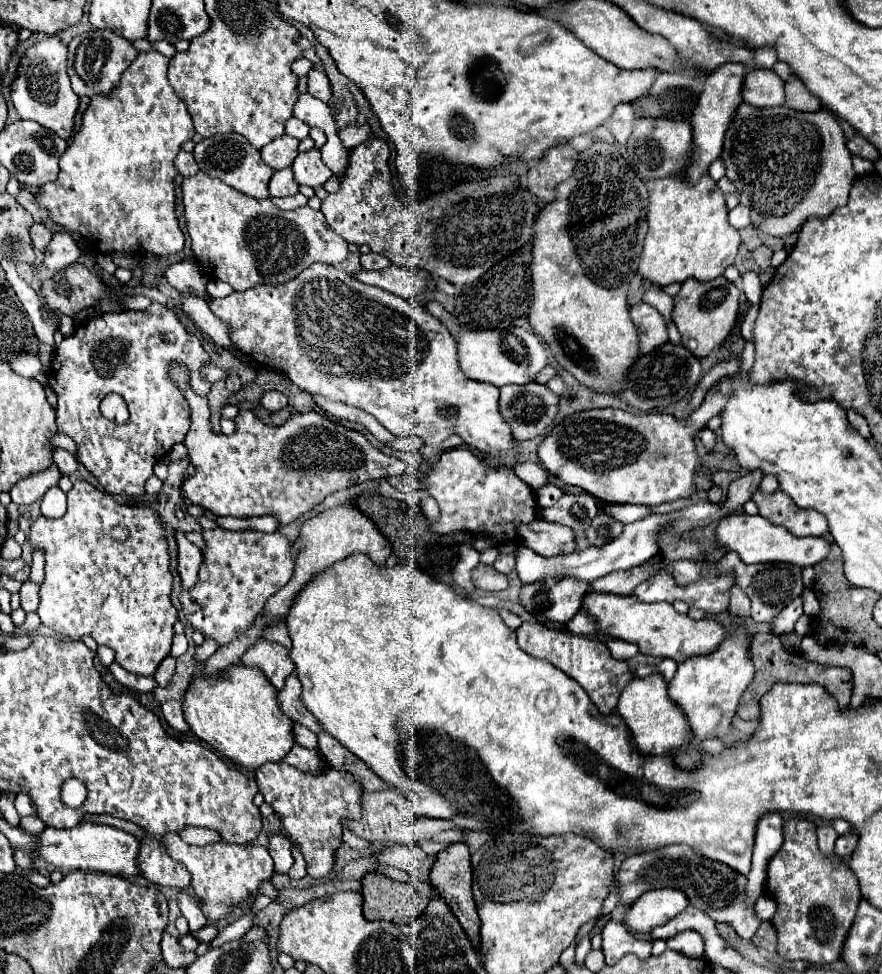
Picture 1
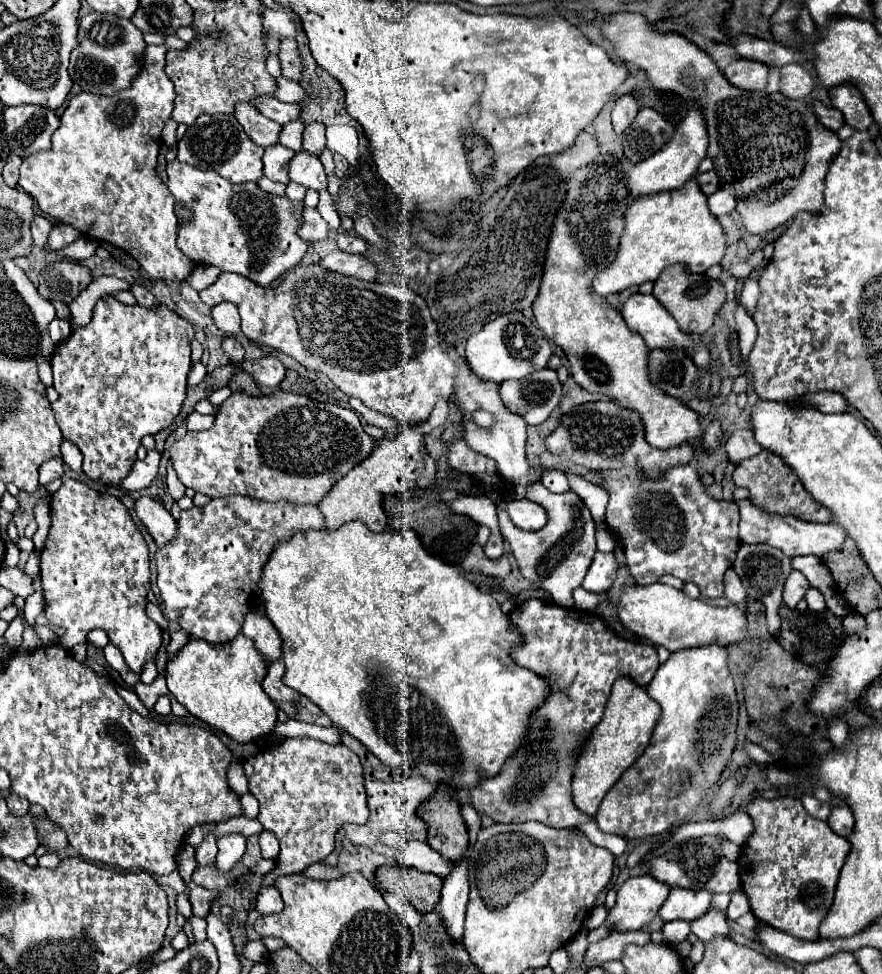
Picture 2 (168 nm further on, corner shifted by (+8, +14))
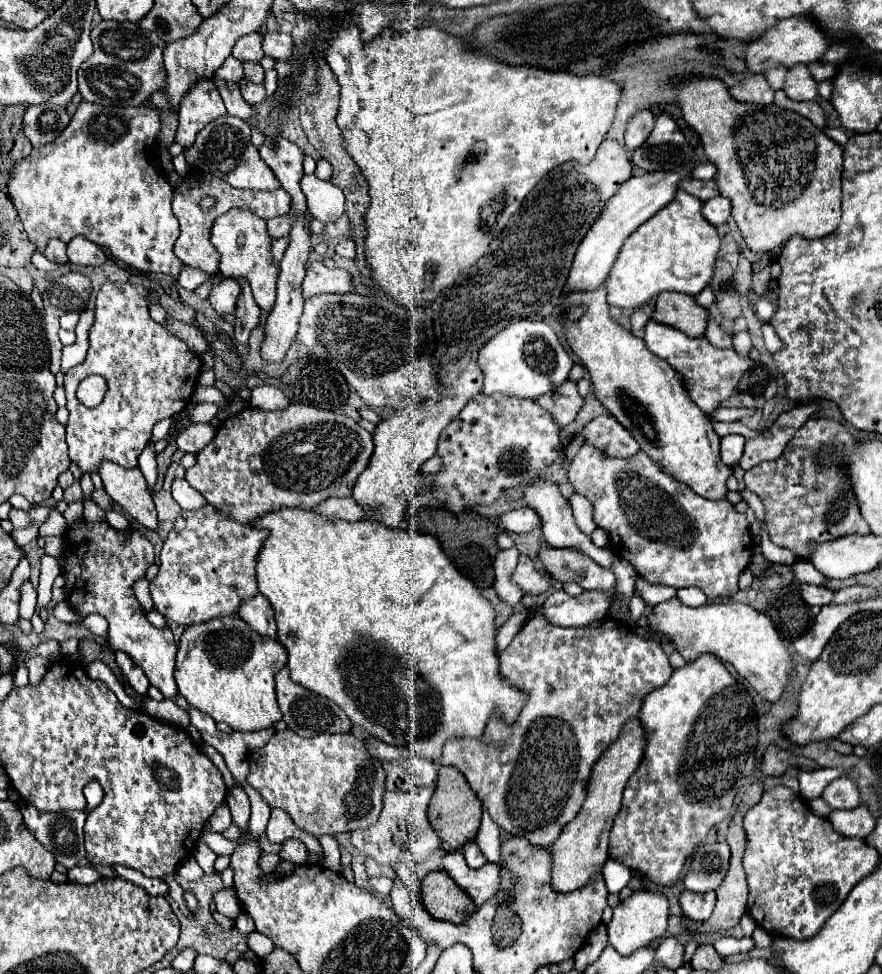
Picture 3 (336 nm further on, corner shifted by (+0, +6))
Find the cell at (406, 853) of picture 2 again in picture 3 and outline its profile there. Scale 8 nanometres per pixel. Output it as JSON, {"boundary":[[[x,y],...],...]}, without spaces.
{"boundary":[[[454,851],[450,855],[444,857],[444,871],[454,877],[454,881],[466,889],[466,893],[474,899],[476,907],[480,907],[484,901],[500,895],[502,889],[502,875],[500,875],[500,867],[494,863],[486,863],[480,869],[470,869],[464,861],[462,851]]]}

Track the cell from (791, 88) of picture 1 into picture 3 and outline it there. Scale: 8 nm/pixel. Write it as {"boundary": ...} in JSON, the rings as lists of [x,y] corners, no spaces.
{"boundary":[[[796,65],[796,67],[788,69],[784,93],[792,101],[812,101],[818,95],[816,89],[818,89],[818,83],[812,79],[810,69],[806,65]]]}

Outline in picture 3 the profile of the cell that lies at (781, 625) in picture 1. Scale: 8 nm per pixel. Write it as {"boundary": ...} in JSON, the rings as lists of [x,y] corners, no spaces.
{"boundary":[[[800,585],[800,593],[802,593],[802,599],[808,603],[808,605],[828,605],[834,597],[834,589],[828,589],[828,587],[816,587],[816,585]]]}

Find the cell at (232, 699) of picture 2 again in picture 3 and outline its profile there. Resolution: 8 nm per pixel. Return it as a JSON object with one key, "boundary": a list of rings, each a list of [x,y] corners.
{"boundary":[[[218,617],[204,621],[200,625],[188,625],[178,641],[176,655],[176,683],[190,707],[200,709],[210,715],[216,723],[226,723],[234,731],[260,731],[272,727],[282,719],[282,713],[276,703],[274,675],[286,665],[286,649],[274,637],[264,637],[248,629],[248,623],[240,617]]]}

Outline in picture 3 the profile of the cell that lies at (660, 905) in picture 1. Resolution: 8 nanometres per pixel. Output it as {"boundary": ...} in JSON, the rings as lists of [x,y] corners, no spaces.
{"boundary":[[[638,891],[614,907],[614,917],[610,921],[610,945],[620,951],[620,955],[630,955],[640,947],[650,945],[666,933],[668,925],[668,899],[662,893]]]}

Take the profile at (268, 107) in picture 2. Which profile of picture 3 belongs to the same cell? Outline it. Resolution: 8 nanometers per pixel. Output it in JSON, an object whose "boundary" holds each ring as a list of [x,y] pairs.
{"boundary":[[[246,79],[240,81],[240,93],[242,93],[244,101],[250,103],[250,105],[260,103],[260,101],[264,101],[264,97],[266,97],[264,85],[256,85],[256,83],[250,83],[250,81],[246,81]]]}

